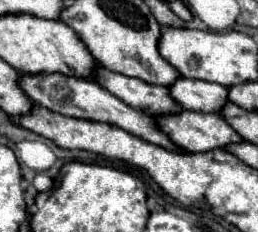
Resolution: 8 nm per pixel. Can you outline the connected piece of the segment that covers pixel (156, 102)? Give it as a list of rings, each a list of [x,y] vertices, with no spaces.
[[[96,67],[92,75],[96,77],[96,83],[100,87],[122,99],[132,109],[142,109],[150,115],[166,115],[180,111],[180,105],[170,97],[168,89],[162,85],[150,85],[142,79],[108,71],[106,67]]]

